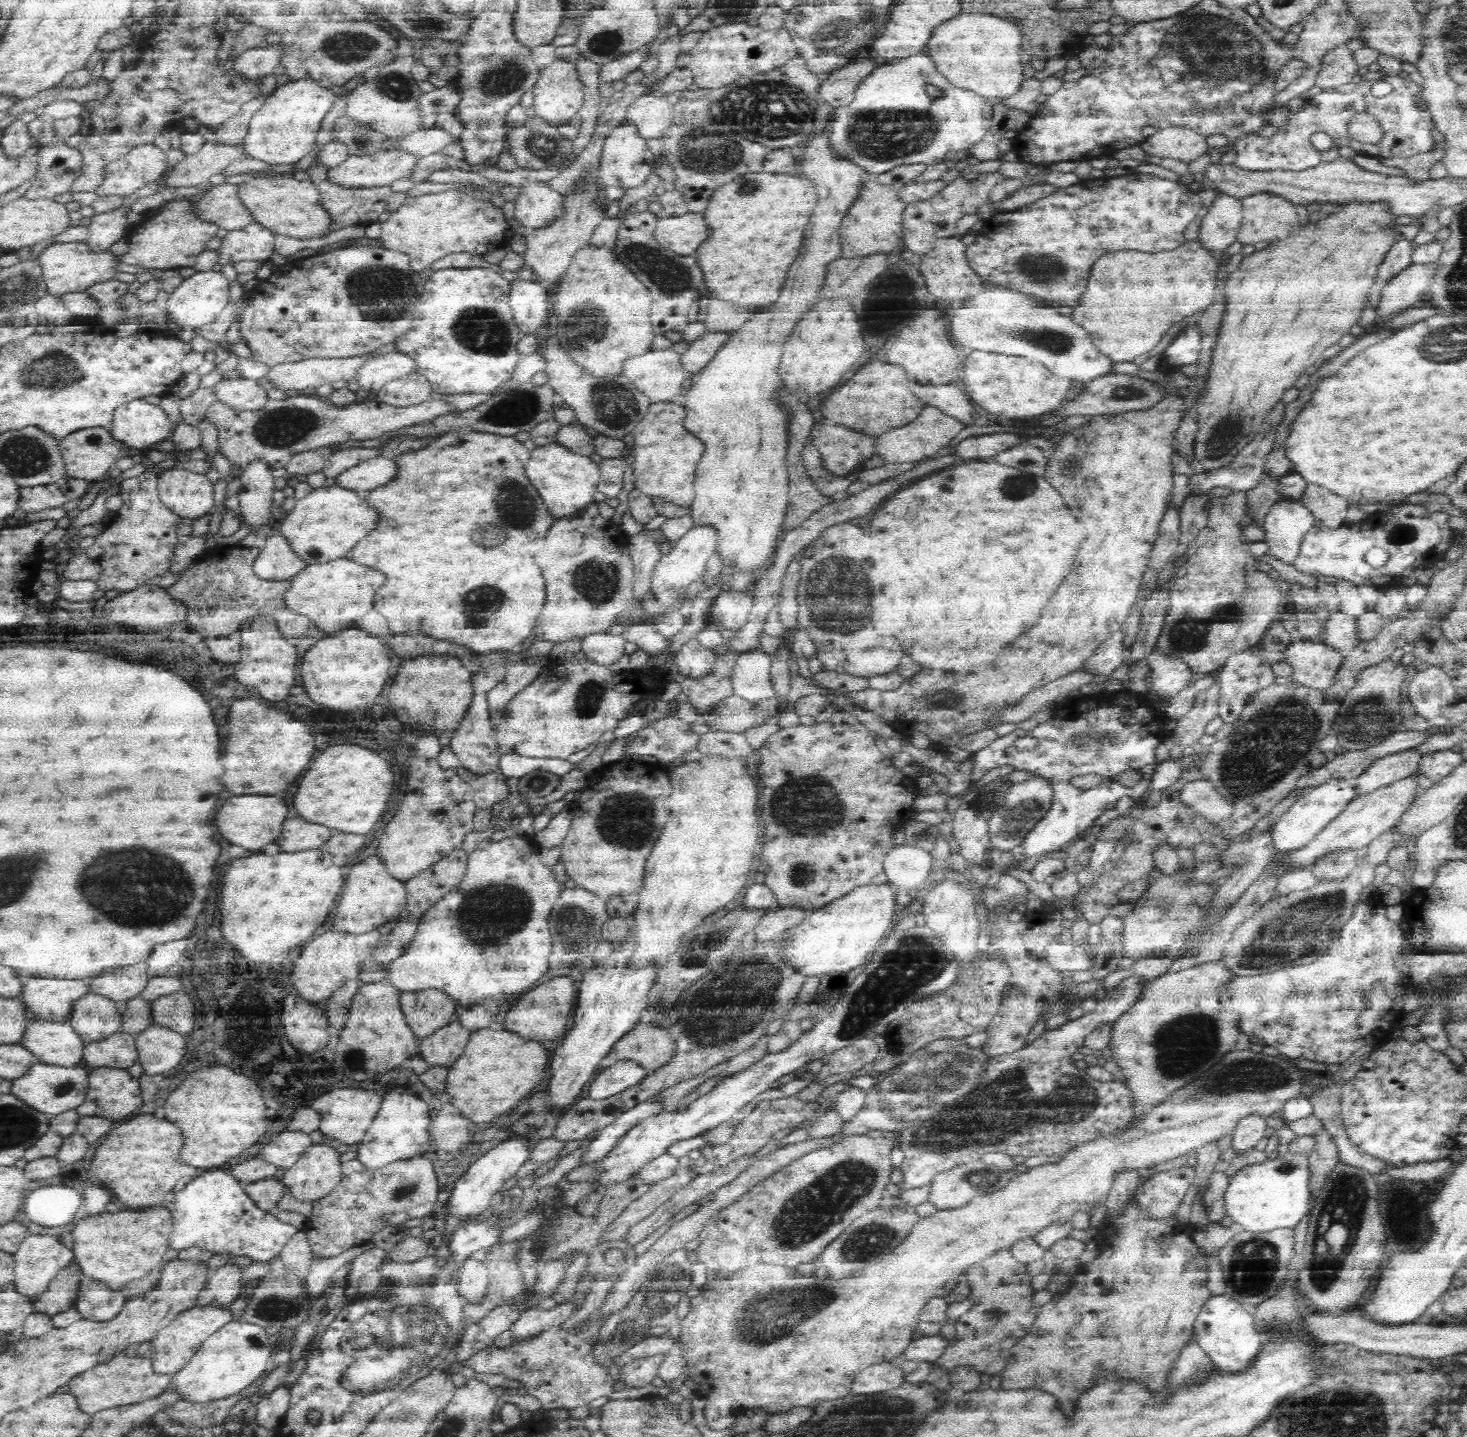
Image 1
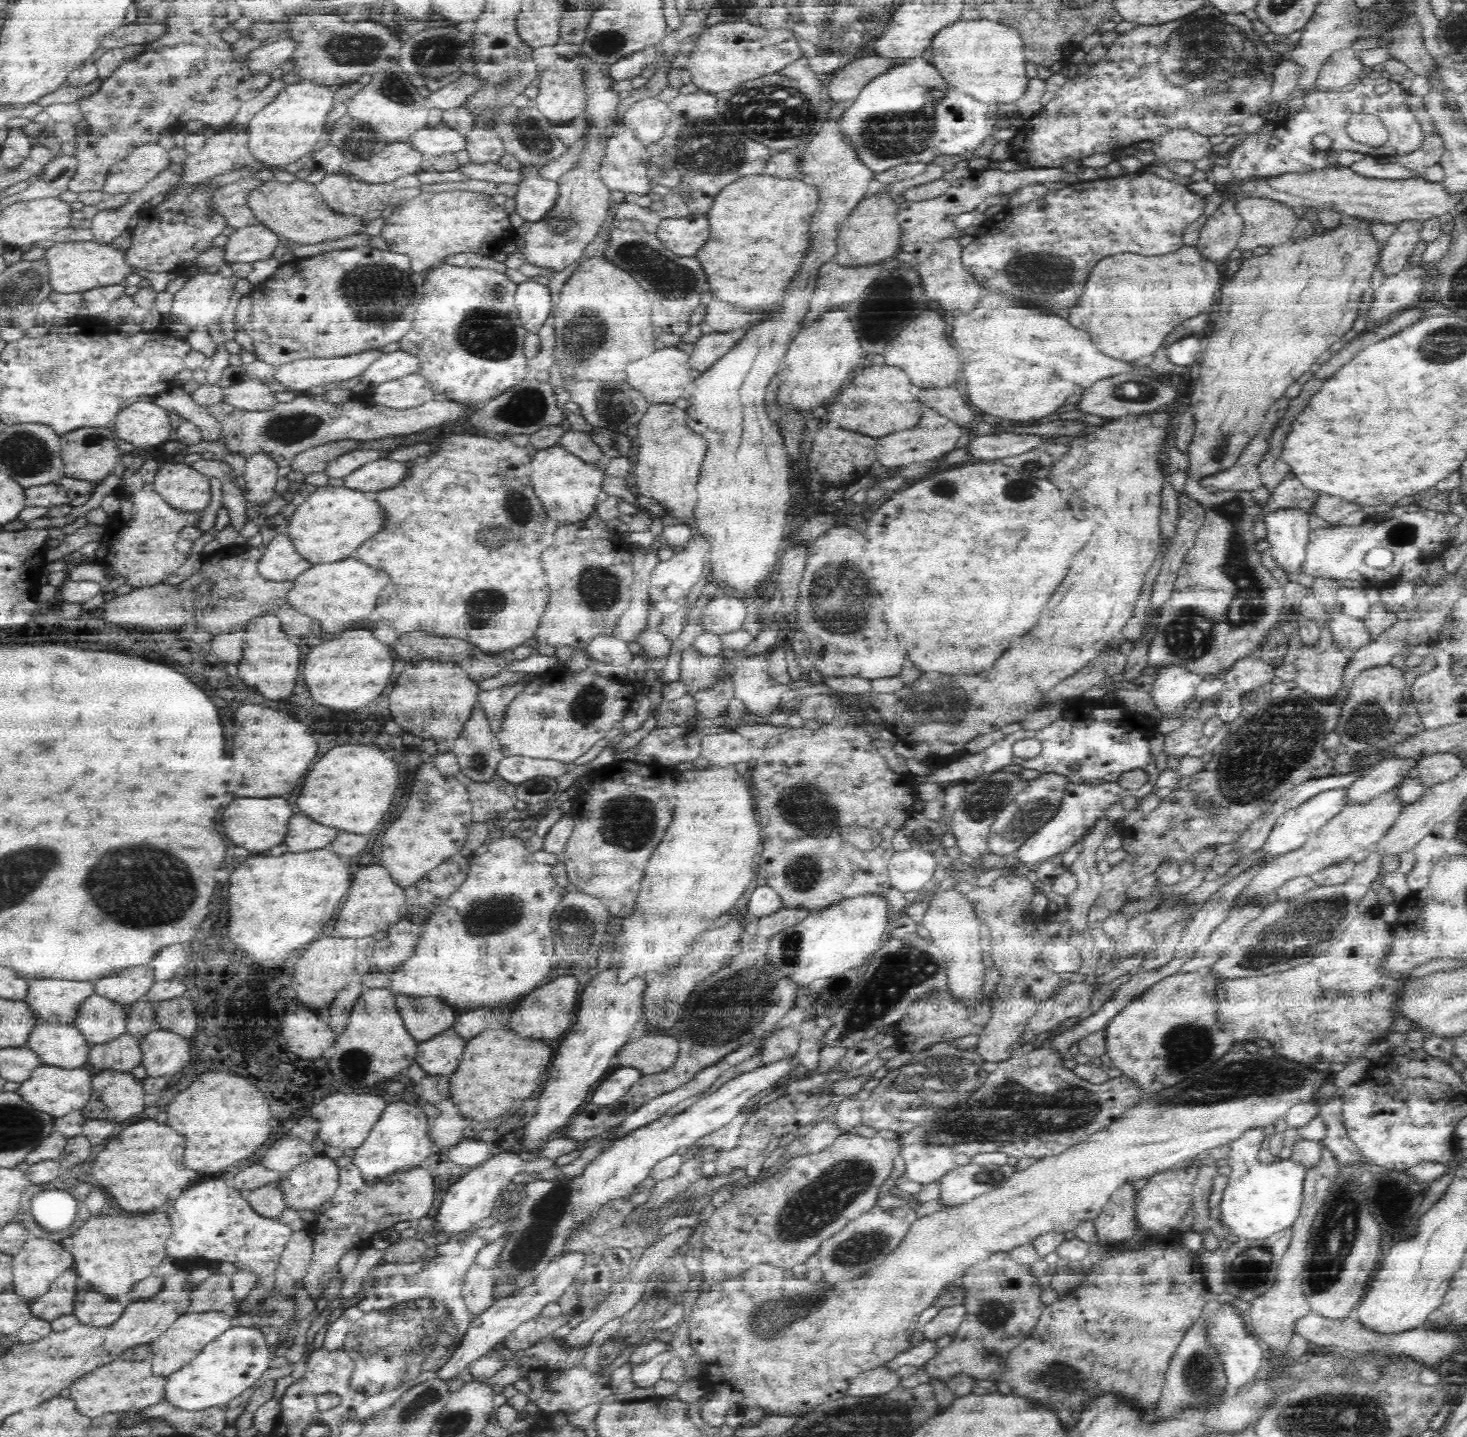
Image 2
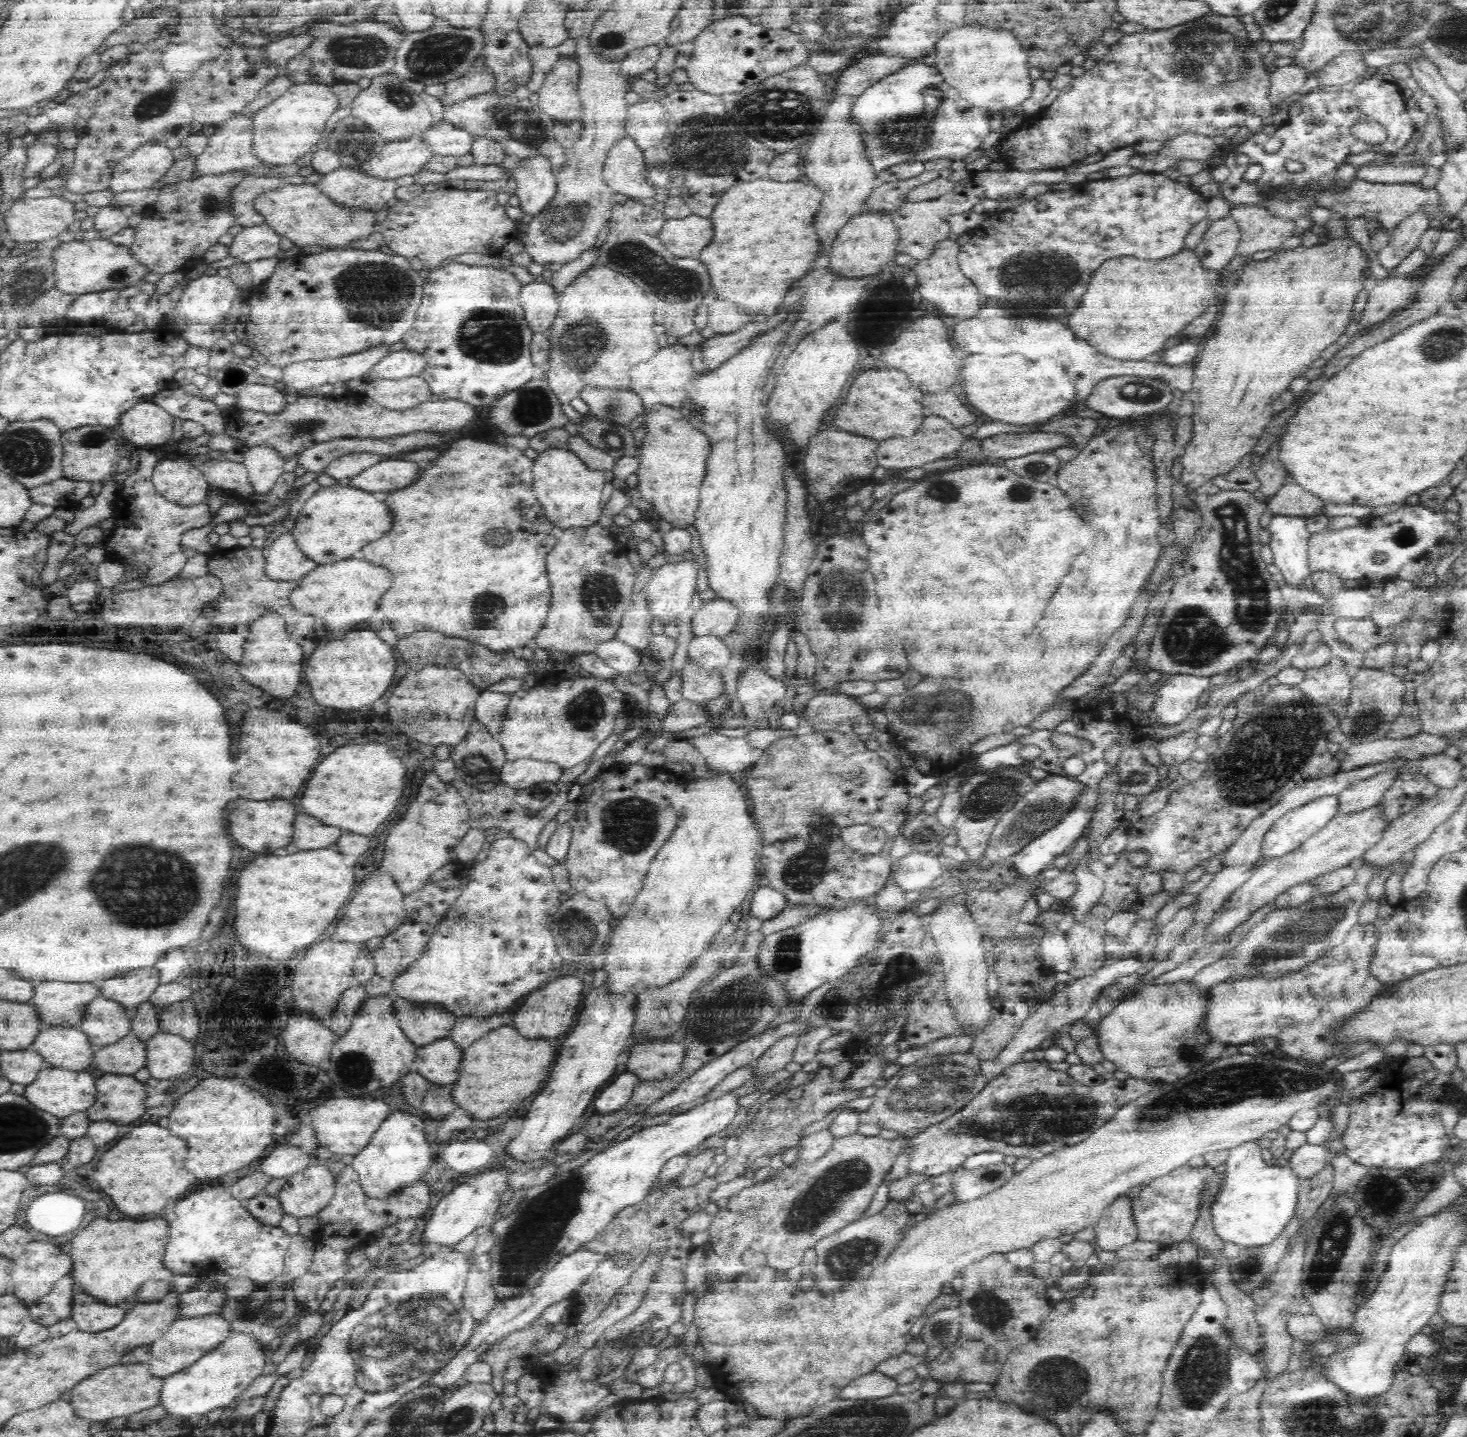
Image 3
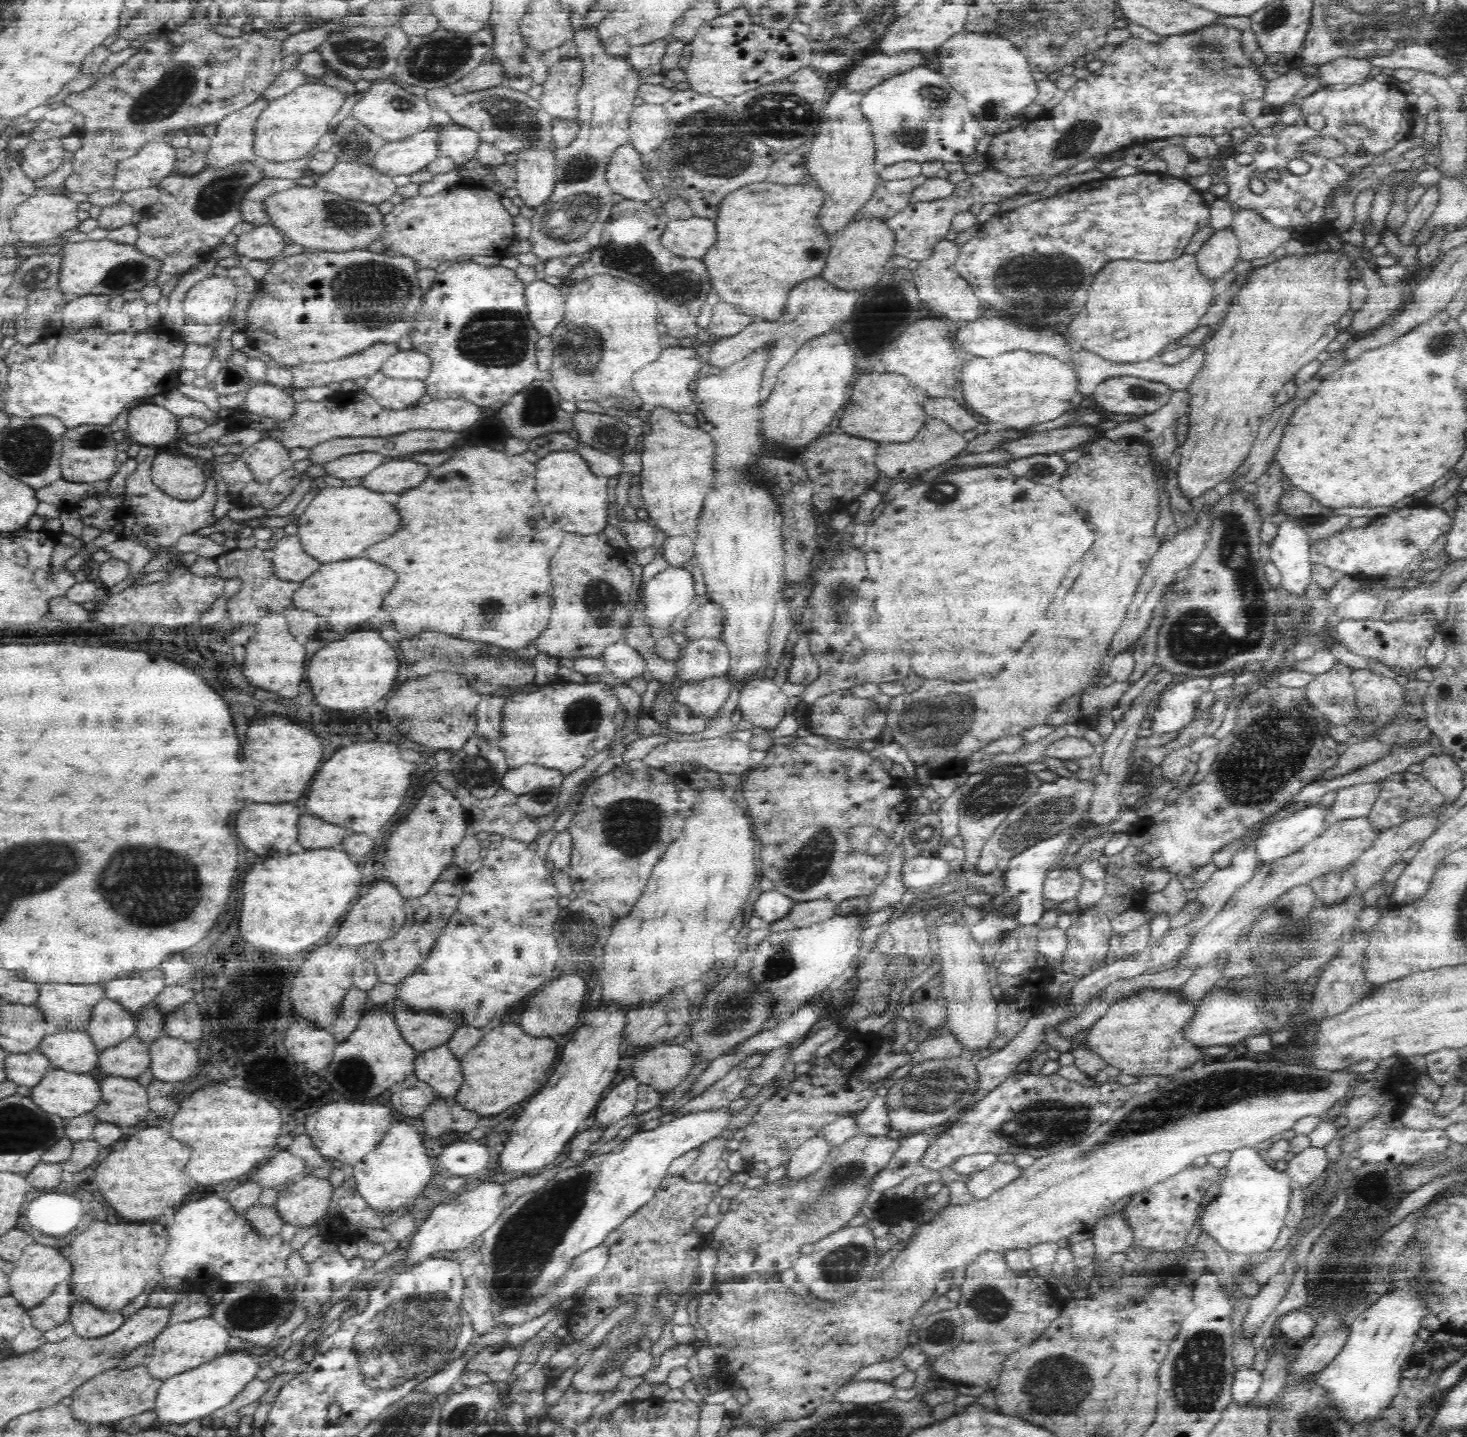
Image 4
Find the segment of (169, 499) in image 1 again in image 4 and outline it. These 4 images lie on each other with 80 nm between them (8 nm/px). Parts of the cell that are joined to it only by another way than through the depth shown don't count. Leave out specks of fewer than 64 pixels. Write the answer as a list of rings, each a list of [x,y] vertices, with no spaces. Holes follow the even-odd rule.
[[[158,453],[152,465],[154,486],[177,501],[199,499],[205,491],[207,479],[205,468],[189,456]]]

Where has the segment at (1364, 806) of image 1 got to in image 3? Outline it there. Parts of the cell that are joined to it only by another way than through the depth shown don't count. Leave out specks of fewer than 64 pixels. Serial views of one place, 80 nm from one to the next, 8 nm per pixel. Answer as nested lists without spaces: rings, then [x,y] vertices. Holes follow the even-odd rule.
[[[1380,802],[1368,808],[1360,808],[1354,812],[1339,812],[1329,820],[1316,834],[1313,834],[1300,848],[1288,852],[1285,856],[1269,858],[1261,861],[1252,870],[1250,879],[1231,894],[1223,906],[1222,914],[1214,920],[1208,929],[1207,941],[1222,938],[1230,928],[1246,921],[1259,908],[1272,902],[1278,894],[1303,881],[1311,881],[1316,876],[1331,872],[1340,866],[1350,865],[1357,857],[1364,855],[1382,838],[1384,831],[1392,822],[1387,817],[1385,806]]]

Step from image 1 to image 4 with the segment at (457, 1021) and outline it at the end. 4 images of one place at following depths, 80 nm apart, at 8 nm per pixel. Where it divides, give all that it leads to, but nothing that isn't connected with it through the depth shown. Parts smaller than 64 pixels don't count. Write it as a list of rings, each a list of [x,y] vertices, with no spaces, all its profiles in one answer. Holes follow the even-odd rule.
[[[444,1042],[440,1046],[419,1051],[413,1073],[418,1079],[432,1086],[437,1095],[454,1097],[462,1080],[460,1068],[461,1059]]]

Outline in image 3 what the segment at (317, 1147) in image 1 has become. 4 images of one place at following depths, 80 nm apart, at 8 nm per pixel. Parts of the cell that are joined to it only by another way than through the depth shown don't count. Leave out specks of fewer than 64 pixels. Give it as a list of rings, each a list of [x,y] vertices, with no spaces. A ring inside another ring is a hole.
[[[313,1159],[302,1170],[296,1170],[288,1176],[288,1181],[282,1186],[277,1195],[286,1213],[298,1219],[315,1215],[318,1210],[322,1210],[332,1200],[336,1192],[336,1174],[331,1172],[328,1166],[323,1166],[322,1163]]]

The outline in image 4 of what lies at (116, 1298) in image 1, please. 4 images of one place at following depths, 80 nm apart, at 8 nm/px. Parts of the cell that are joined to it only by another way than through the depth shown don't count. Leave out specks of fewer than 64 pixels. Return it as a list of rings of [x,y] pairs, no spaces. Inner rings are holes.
[[[74,1295],[69,1321],[74,1326],[75,1334],[82,1337],[105,1336],[106,1333],[114,1332],[126,1320],[124,1314],[120,1312],[110,1312],[99,1306],[94,1306],[93,1302]]]

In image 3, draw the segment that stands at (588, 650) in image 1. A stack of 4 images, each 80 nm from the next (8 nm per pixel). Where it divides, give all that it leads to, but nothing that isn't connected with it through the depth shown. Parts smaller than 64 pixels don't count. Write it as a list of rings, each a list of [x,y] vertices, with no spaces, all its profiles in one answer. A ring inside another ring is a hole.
[[[617,637],[598,640],[593,653],[604,660],[608,666],[619,671],[619,674],[628,677],[632,668],[640,663],[640,654],[633,646],[622,642]]]

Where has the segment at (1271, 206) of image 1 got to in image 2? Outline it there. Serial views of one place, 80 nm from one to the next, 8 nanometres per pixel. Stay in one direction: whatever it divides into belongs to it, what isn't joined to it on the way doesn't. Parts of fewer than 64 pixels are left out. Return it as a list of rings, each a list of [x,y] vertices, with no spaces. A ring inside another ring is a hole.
[[[1266,196],[1238,199],[1237,211],[1244,223],[1237,248],[1245,254],[1257,246],[1282,244],[1292,237],[1299,219],[1289,204]]]

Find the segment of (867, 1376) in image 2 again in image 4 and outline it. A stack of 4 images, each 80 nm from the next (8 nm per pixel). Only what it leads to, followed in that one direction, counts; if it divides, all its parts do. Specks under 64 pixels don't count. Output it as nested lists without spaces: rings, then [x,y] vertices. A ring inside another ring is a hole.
[[[864,1378],[864,1380],[852,1380],[845,1384],[834,1396],[834,1401],[846,1403],[876,1403],[893,1398],[896,1387],[892,1381],[878,1380],[876,1378]]]

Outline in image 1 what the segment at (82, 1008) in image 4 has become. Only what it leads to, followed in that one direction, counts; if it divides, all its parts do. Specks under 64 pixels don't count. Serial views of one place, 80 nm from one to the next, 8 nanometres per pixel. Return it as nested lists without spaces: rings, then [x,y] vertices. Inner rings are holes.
[[[32,976],[24,980],[20,998],[29,1017],[42,1020],[68,1020],[76,998],[88,992],[86,980],[56,980]]]

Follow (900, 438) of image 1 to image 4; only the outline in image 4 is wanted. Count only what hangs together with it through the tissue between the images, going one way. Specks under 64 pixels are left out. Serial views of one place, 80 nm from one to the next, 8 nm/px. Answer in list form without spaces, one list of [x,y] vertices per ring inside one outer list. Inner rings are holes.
[[[929,417],[924,424],[924,428],[910,440],[910,442],[888,442],[880,444],[876,450],[876,464],[880,473],[889,478],[906,478],[908,474],[913,474],[922,470],[930,470],[936,464],[942,464],[950,458],[954,458],[964,451],[966,440],[962,433],[952,430],[952,427],[944,420]]]

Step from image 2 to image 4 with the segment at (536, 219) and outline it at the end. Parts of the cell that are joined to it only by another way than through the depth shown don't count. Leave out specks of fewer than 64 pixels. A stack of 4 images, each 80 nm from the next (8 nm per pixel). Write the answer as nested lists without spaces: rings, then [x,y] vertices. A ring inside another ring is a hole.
[[[530,149],[523,150],[517,154],[516,169],[518,196],[524,201],[524,207],[536,210],[548,202],[550,196],[556,189],[557,174],[556,174],[556,154],[546,149]]]

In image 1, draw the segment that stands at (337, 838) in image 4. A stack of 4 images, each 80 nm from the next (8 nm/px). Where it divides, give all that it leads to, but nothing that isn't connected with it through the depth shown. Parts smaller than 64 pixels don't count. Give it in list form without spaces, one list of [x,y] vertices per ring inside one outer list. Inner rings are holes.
[[[292,818],[282,824],[282,832],[276,838],[276,844],[284,852],[296,852],[296,850],[318,848],[330,836],[332,836],[330,828],[324,828],[320,824],[308,824],[300,818]]]

